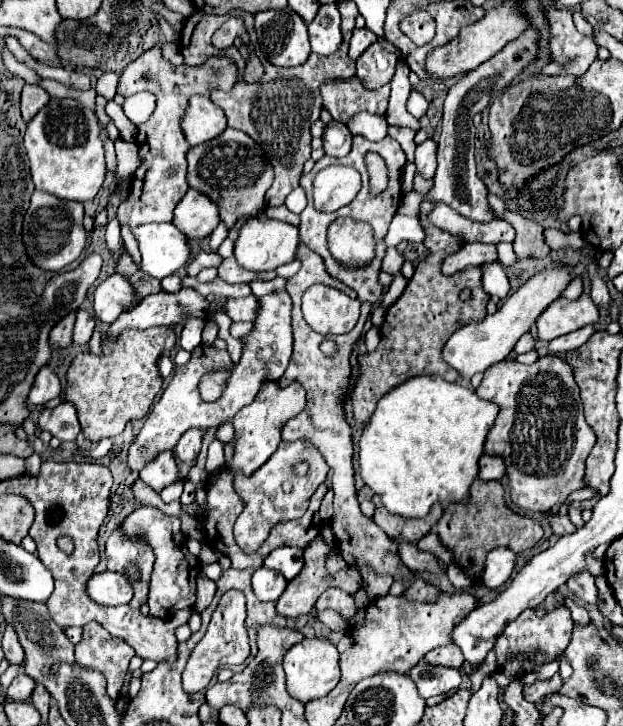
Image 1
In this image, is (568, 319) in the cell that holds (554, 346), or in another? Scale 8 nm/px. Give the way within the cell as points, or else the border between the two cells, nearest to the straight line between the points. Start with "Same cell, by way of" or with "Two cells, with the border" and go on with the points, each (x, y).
Two cells, with the border (548, 343), (551, 340), (558, 338), (559, 336), (564, 336), (565, 334), (569, 334), (569, 332), (580, 330), (585, 326), (597, 326)

